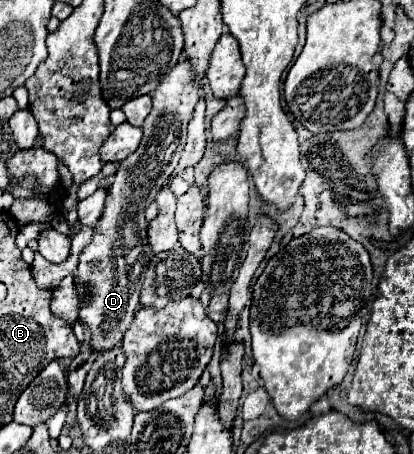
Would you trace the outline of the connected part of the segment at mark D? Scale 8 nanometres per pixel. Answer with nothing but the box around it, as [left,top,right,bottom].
[76,60,198,354]

